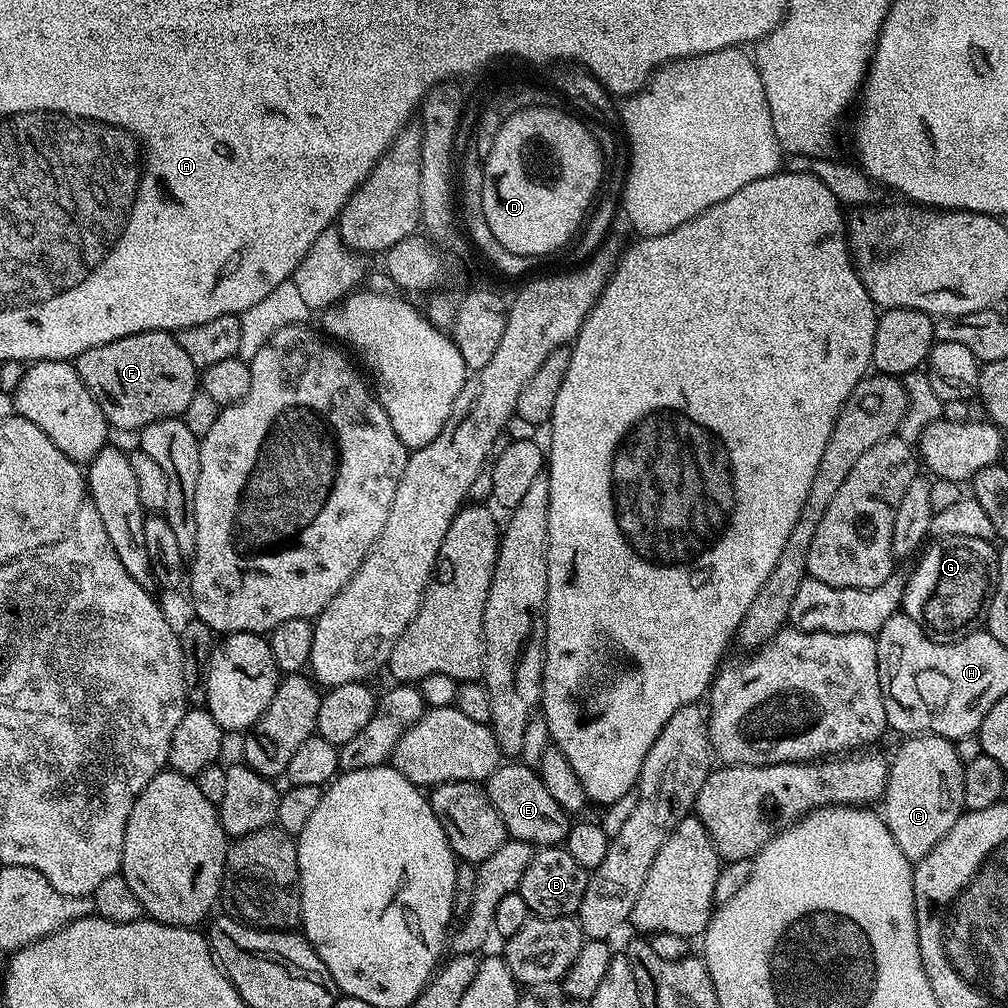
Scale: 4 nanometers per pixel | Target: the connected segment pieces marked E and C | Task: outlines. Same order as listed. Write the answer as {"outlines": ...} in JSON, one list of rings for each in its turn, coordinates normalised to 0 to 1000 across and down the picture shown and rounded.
{"outlines":[[[[500,756],[482,775],[484,791],[498,812],[505,830],[529,839],[556,839],[561,836],[565,820],[565,807],[546,789],[535,765],[519,756]]],[[[905,728],[900,731],[901,734],[886,749],[883,754],[883,765],[881,767],[881,782],[877,785],[875,799],[875,813],[887,835],[891,835],[891,843],[899,847],[903,854],[914,853],[938,831],[942,819],[950,815],[950,812],[957,805],[954,796],[954,768],[956,767],[956,757],[950,752],[948,739],[938,730],[922,730],[920,728]]]]}

